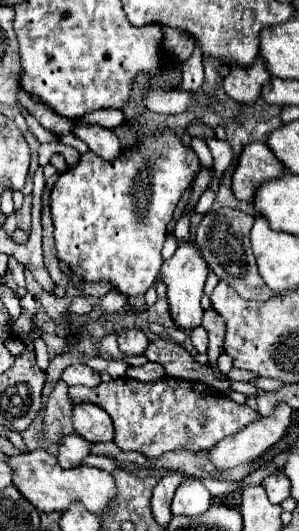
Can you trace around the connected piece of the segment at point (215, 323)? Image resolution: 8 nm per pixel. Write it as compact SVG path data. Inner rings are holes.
M208 308L208 310L204 312L204 322L202 322L202 326L206 328L206 332L208 332L208 336L210 336L210 346L208 346L208 352L206 352L206 356L208 356L208 366L214 368L216 376L222 376L222 378L224 378L224 374L222 374L222 372L218 370L218 366L216 366L216 352L222 352L224 332L226 332L224 318L222 318L214 308Z

